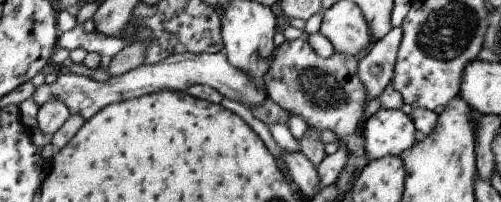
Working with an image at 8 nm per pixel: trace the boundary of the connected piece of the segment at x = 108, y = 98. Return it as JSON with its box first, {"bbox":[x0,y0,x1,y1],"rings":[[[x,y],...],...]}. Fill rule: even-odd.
{"bbox":[30,52,267,120],"rings":[[[223,52],[199,53],[199,55],[193,55],[193,53],[173,54],[163,59],[161,63],[139,65],[121,76],[110,76],[103,83],[98,83],[98,81],[87,77],[71,75],[68,72],[66,75],[58,75],[53,83],[43,83],[43,85],[35,87],[30,99],[37,105],[37,108],[41,107],[43,103],[47,103],[49,99],[57,99],[67,105],[70,115],[81,115],[83,119],[87,120],[103,107],[113,103],[128,101],[141,97],[141,95],[157,93],[157,91],[186,92],[191,85],[196,84],[207,85],[222,97],[237,102],[245,108],[259,107],[267,99],[265,93],[253,81],[249,81],[241,69],[233,69],[227,63]]]}

